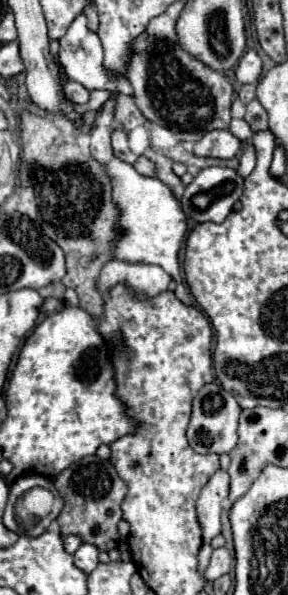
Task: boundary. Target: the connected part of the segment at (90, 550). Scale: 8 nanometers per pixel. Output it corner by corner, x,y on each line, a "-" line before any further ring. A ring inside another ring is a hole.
83,543
75,553
75,565
85,573
91,573
99,565
99,549
91,543

